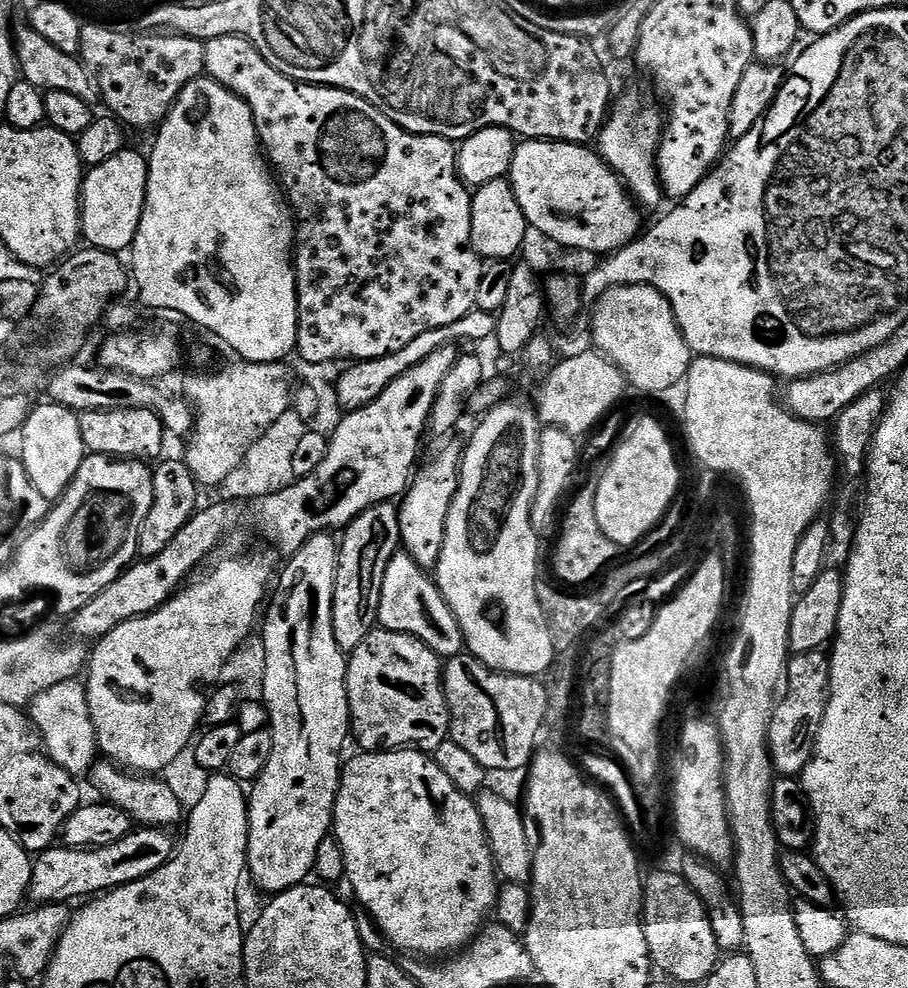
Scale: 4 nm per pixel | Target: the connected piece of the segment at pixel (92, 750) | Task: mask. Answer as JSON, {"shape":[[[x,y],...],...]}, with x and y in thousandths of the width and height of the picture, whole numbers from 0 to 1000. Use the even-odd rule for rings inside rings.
{"shape":[[[87,687],[46,698],[34,711],[33,728],[48,751],[48,760],[59,772],[85,787],[91,786],[91,781],[93,784],[100,782],[102,773],[108,769],[108,754],[104,731],[99,727],[97,697]]]}

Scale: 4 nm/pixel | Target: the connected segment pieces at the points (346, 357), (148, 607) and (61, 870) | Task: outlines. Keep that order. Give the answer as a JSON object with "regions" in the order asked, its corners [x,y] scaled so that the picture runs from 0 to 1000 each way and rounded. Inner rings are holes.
{"regions":[[[[246,36],[225,41],[225,71],[229,80],[249,87],[260,97],[265,97],[275,107],[286,138],[286,149],[303,177],[307,189],[323,216],[326,229],[324,244],[324,270],[326,273],[326,301],[330,311],[328,338],[325,355],[339,367],[363,367],[366,365],[395,366],[419,363],[434,358],[474,334],[496,330],[504,322],[513,322],[524,311],[526,285],[531,285],[534,268],[531,260],[520,248],[520,194],[517,187],[507,181],[502,171],[503,147],[486,138],[461,138],[439,130],[425,115],[421,115],[407,103],[376,89],[358,89],[355,85],[331,85],[315,75],[302,71],[293,59],[271,38]]],[[[502,348],[486,350],[460,369],[434,383],[406,410],[379,419],[376,430],[366,437],[361,446],[359,464],[355,464],[346,480],[326,484],[317,494],[305,499],[279,505],[270,518],[271,513],[264,508],[221,513],[209,528],[192,540],[192,549],[187,549],[178,561],[170,561],[138,575],[131,585],[117,593],[117,597],[101,603],[90,617],[80,619],[77,624],[78,643],[93,650],[109,650],[131,632],[173,619],[241,553],[242,546],[254,534],[263,532],[264,526],[278,534],[286,533],[292,545],[300,547],[301,553],[309,555],[312,562],[318,564],[343,543],[349,543],[351,538],[366,540],[378,536],[403,516],[439,507],[449,497],[459,477],[463,448],[467,445],[467,437],[469,441],[472,436],[471,424],[482,403],[482,395],[508,359],[508,353]]],[[[151,837],[139,848],[111,858],[73,858],[58,856],[43,863],[35,871],[35,898],[33,907],[41,916],[75,915],[79,911],[91,912],[132,899],[135,895],[152,893],[184,870],[188,870],[192,850],[184,841],[175,838]]]]}

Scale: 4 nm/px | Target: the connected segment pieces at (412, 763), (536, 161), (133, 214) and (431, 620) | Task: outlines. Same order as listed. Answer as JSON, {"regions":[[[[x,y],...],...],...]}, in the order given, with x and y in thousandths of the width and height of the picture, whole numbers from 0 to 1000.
{"regions":[[[[442,757],[435,761],[398,760],[395,764],[396,765],[390,766],[389,769],[384,771],[384,773],[382,770],[382,772],[378,774],[377,780],[374,782],[374,798],[370,801],[370,819],[366,822],[368,845],[371,852],[373,852],[377,856],[377,868],[381,868],[381,881],[379,882],[379,886],[381,888],[382,894],[388,894],[388,899],[390,902],[392,902],[392,907],[394,910],[396,910],[398,917],[401,918],[398,920],[400,920],[404,926],[409,927],[411,935],[413,935],[414,938],[419,940],[424,952],[426,952],[428,956],[433,955],[434,959],[442,960],[443,963],[449,964],[445,966],[453,966],[458,970],[489,970],[494,966],[506,965],[508,962],[514,960],[515,956],[519,955],[520,952],[529,946],[531,940],[534,938],[535,932],[543,926],[546,917],[546,908],[548,906],[548,894],[546,895],[546,891],[548,892],[546,870],[542,867],[542,861],[537,855],[537,845],[533,839],[533,834],[531,831],[529,831],[529,822],[524,818],[523,809],[521,809],[517,803],[504,800],[504,796],[501,794],[501,791],[499,791],[498,788],[496,788],[493,784],[491,784],[489,780],[487,780],[480,774],[480,770],[475,764],[468,763],[466,761],[459,761],[452,757]]],[[[577,142],[569,145],[564,161],[562,185],[570,200],[570,209],[575,209],[575,217],[583,228],[597,233],[598,237],[617,247],[618,252],[631,251],[631,256],[634,257],[641,254],[673,257],[706,238],[706,212],[694,197],[687,183],[651,149],[624,146],[618,142]]],[[[138,152],[108,168],[97,170],[88,192],[88,234],[91,242],[102,251],[111,251],[129,257],[144,252],[156,221],[159,205],[163,199],[163,158],[160,155]]],[[[437,557],[425,573],[414,627],[417,635],[427,640],[442,640],[460,646],[474,654],[474,658],[478,658],[482,665],[497,666],[512,659],[511,643],[504,634],[504,626],[500,626],[491,605],[487,605],[485,594],[447,558]]]]}

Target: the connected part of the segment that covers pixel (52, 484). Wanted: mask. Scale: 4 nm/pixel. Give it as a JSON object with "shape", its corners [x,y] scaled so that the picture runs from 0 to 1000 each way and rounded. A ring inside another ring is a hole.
{"shape":[[[47,408],[41,413],[39,410],[26,424],[26,450],[23,451],[21,461],[33,488],[42,495],[42,500],[46,500],[46,504],[55,508],[61,508],[70,501],[77,488],[86,480],[86,472],[94,464],[95,454],[90,447],[87,420],[66,409]]]}

